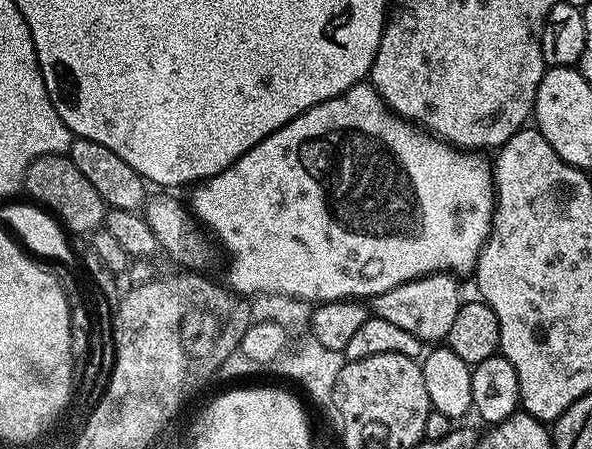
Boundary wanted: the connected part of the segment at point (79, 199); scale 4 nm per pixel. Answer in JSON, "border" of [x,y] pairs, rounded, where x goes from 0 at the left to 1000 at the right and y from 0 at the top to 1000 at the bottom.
{"border":[[[106,343],[66,345],[42,374],[37,416],[42,428],[47,423],[56,434],[52,441],[63,454],[73,457],[90,481],[100,483],[117,517],[152,519],[177,494],[177,443],[159,412],[132,381],[122,356]]]}

